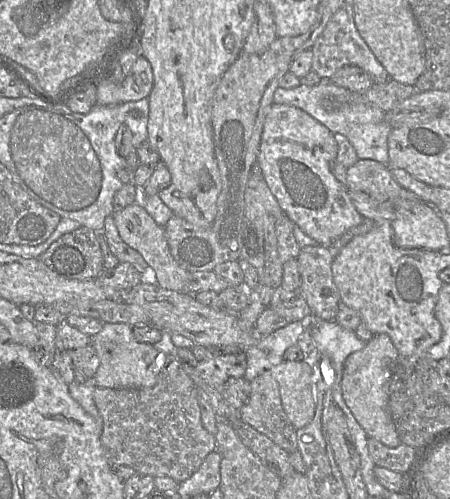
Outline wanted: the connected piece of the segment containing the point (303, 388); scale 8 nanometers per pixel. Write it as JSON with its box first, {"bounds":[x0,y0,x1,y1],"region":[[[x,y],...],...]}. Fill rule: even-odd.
{"bounds":[270,361,315,430],"region":[[[283,361],[270,369],[276,379],[284,411],[296,430],[308,425],[315,415],[313,362]]]}

